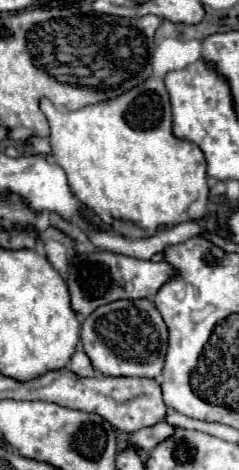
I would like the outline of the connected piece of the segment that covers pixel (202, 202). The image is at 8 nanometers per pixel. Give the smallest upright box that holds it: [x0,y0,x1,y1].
[39,76,209,232]

